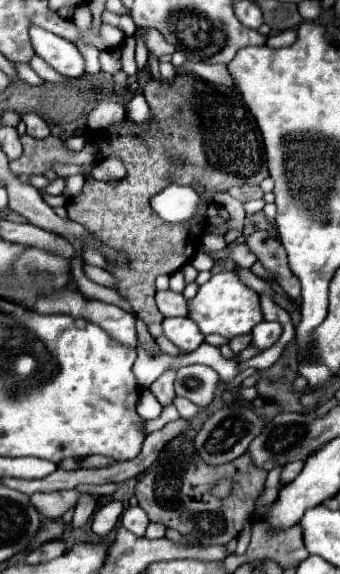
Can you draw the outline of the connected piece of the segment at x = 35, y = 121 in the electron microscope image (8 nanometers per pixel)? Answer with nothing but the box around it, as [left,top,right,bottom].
[22,112,50,136]

